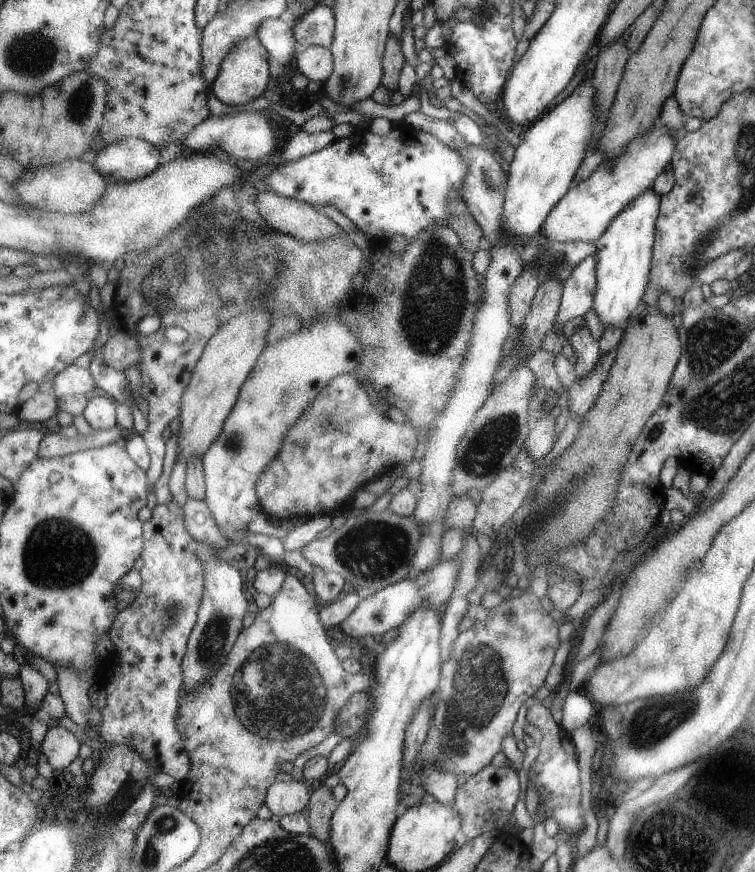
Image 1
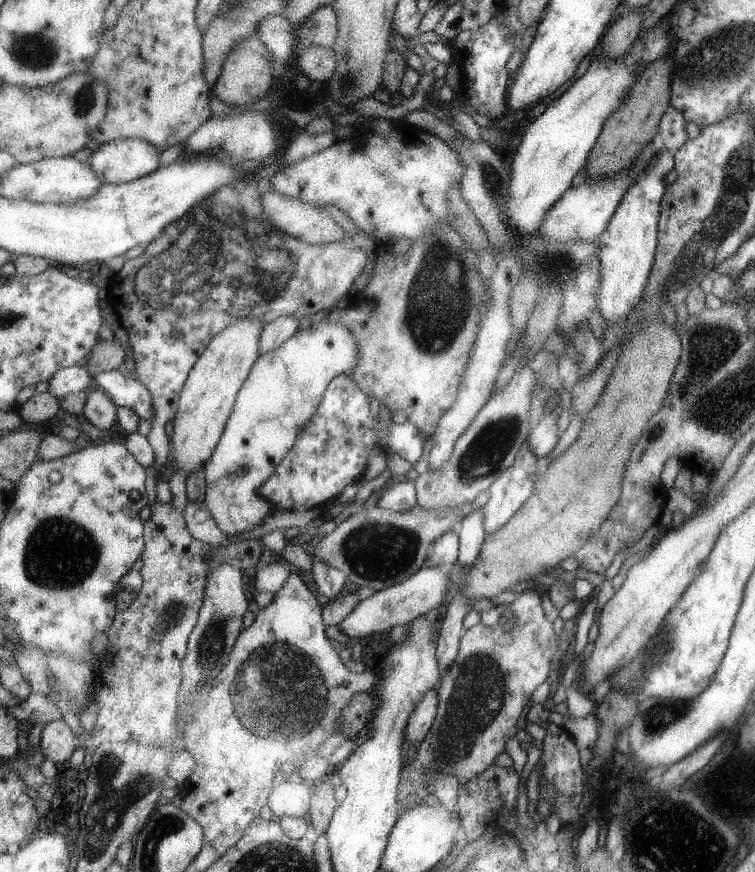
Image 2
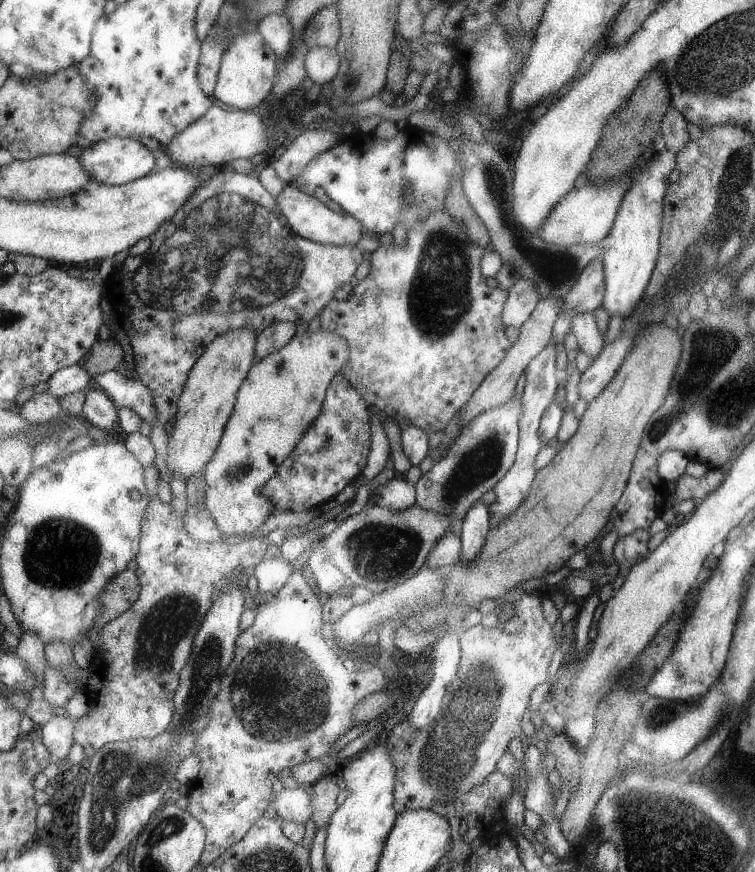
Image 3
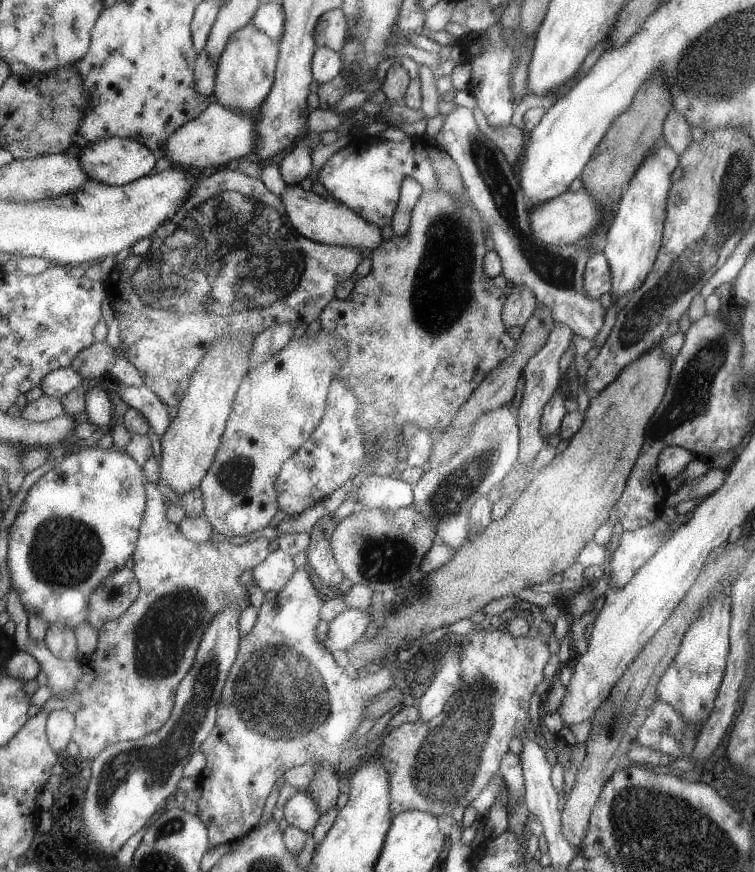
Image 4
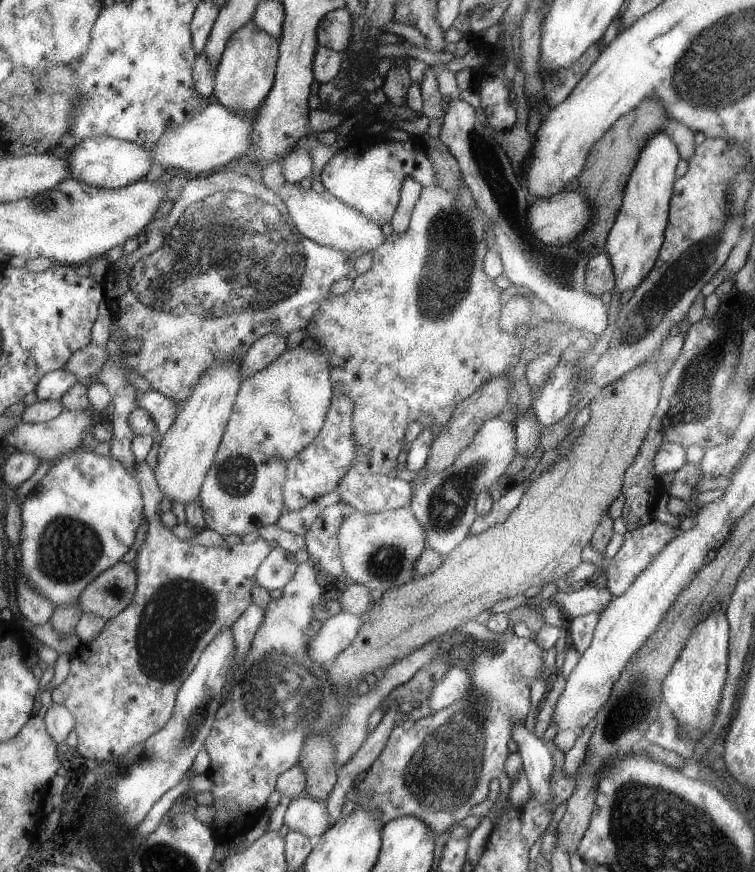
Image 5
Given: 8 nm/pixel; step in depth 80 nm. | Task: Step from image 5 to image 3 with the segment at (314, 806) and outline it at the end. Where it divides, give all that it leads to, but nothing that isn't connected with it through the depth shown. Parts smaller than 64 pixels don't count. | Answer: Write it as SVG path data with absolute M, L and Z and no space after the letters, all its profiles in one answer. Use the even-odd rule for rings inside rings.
M308 787L294 789L280 788L274 796L273 804L283 819L307 824L314 815L311 791Z

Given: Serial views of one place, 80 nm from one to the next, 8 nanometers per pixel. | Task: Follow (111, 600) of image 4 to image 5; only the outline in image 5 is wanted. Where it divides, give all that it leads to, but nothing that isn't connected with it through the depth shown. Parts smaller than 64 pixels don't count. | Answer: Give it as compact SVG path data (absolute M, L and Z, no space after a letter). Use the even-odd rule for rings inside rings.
M120 560L82 592L82 610L107 620L112 619L131 604L137 585L136 568L133 564Z

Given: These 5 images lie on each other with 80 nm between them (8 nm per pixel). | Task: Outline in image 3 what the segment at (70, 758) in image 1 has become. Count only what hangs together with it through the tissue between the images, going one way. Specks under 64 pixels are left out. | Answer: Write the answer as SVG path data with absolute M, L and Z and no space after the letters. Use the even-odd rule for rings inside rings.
M54 716L45 725L44 743L52 754L53 762L62 761L69 756L75 743L76 722L67 716Z

